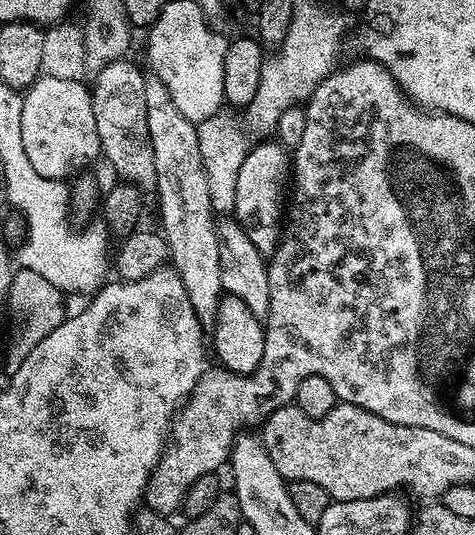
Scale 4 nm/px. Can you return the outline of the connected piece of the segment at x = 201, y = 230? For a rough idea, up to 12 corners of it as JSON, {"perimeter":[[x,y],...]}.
{"perimeter":[[145,78],[159,231],[202,329],[223,295],[197,125]]}

